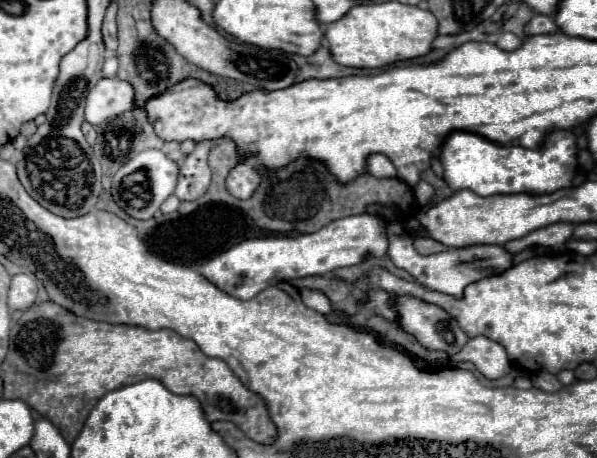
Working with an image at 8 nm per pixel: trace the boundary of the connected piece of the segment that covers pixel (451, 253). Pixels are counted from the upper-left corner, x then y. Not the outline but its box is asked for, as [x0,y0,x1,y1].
[387,223,513,299]

